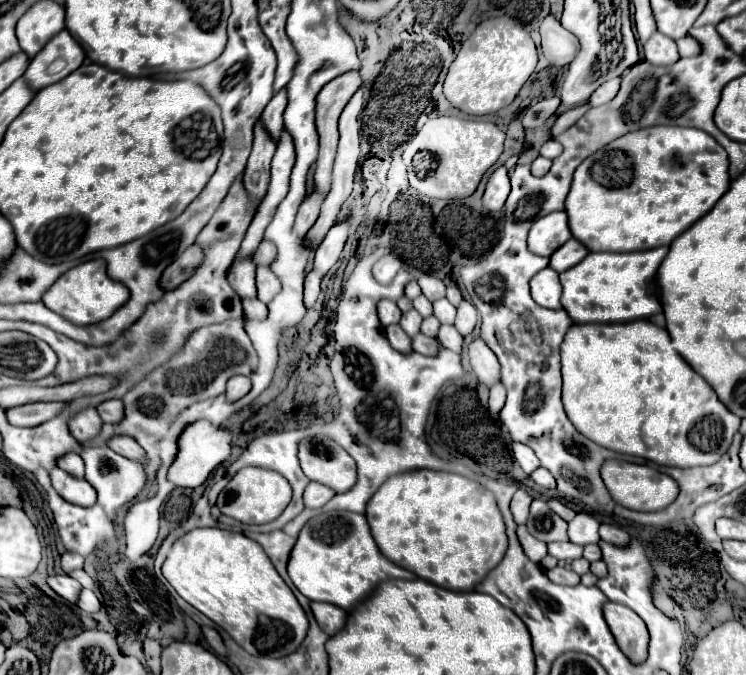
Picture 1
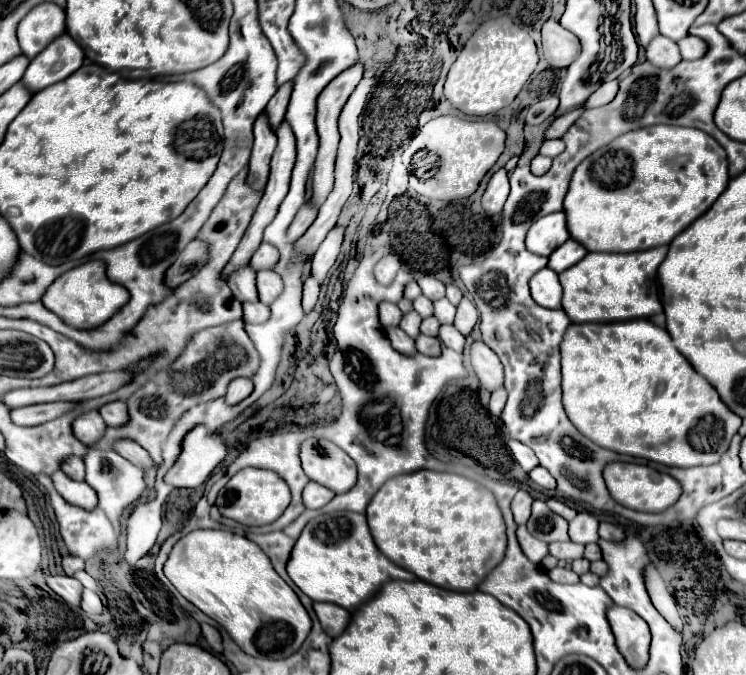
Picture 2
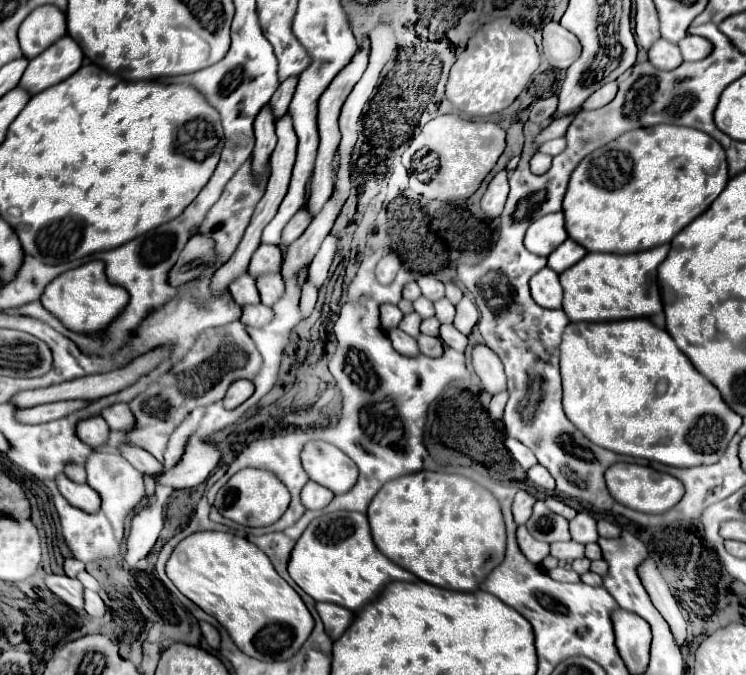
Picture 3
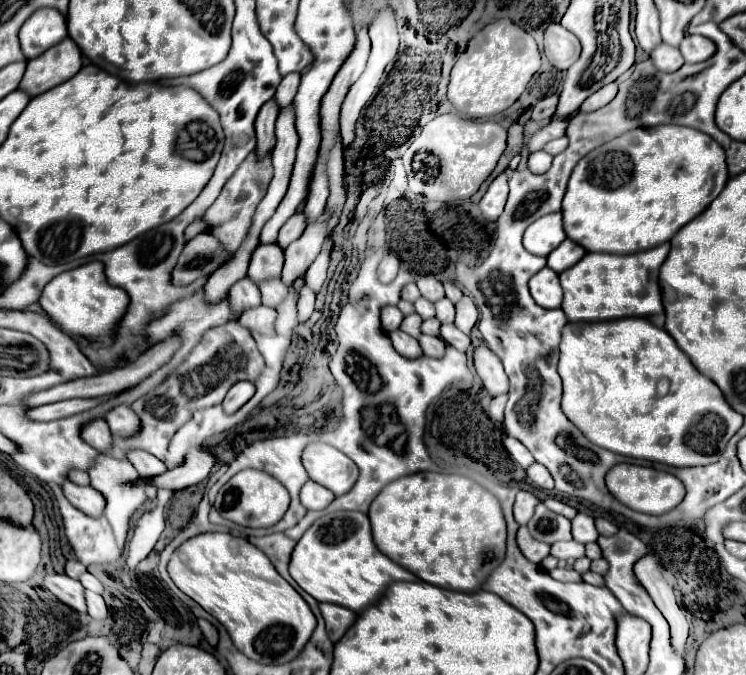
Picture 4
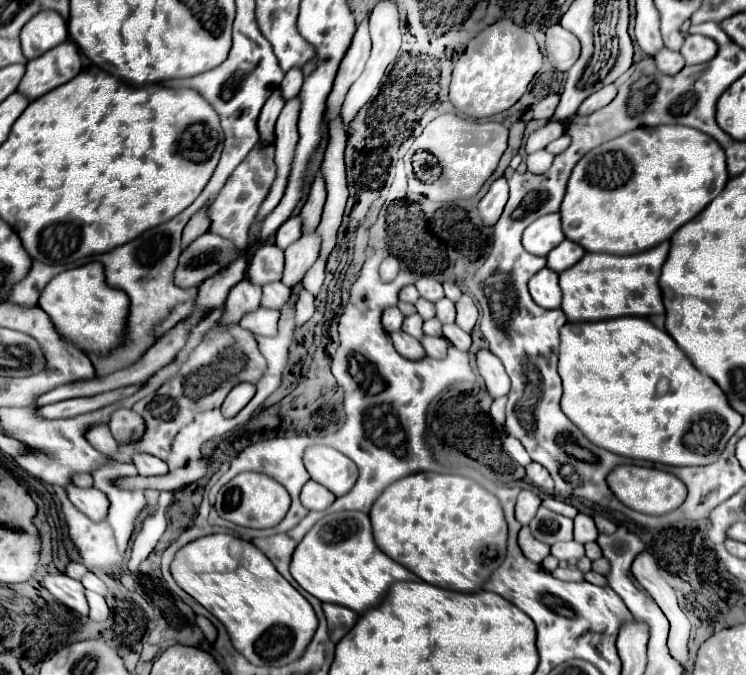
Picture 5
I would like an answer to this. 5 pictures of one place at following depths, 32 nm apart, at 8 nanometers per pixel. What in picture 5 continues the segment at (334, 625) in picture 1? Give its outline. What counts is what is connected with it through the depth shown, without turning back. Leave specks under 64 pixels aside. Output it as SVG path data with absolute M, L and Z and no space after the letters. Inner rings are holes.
M324 604L324 614L328 620L328 632L332 642L340 642L358 620L358 614L354 610L338 604Z

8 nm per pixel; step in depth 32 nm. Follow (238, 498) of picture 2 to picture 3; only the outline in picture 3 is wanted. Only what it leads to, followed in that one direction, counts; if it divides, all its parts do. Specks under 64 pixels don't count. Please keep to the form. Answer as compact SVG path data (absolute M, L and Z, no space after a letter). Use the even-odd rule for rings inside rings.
M246 468L236 472L216 494L216 502L214 506L218 508L218 512L228 518L234 520L242 526L270 526L276 520L282 518L282 514L286 512L290 504L290 492L288 488L272 474L266 470L256 470L256 468Z

